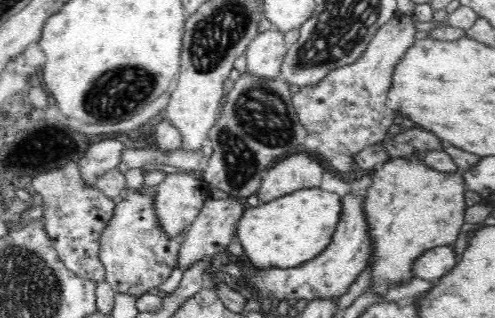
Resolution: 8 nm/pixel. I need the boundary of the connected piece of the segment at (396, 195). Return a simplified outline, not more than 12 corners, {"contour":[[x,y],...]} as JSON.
{"contour":[[391,157],[363,204],[371,291],[411,282],[413,260],[454,245],[463,172]]}

